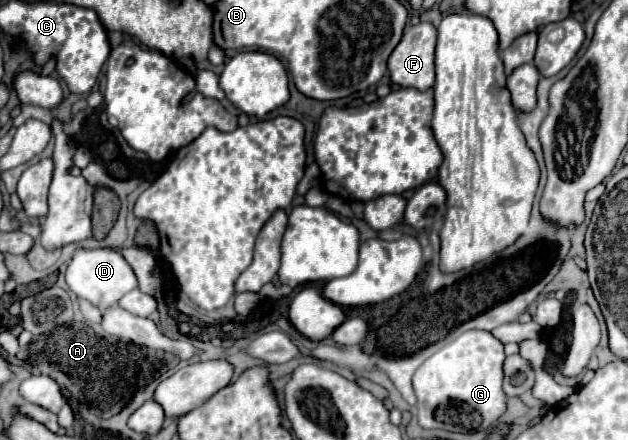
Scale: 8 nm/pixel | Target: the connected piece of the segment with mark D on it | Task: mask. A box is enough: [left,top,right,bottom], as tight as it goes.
[67,248,137,310]

